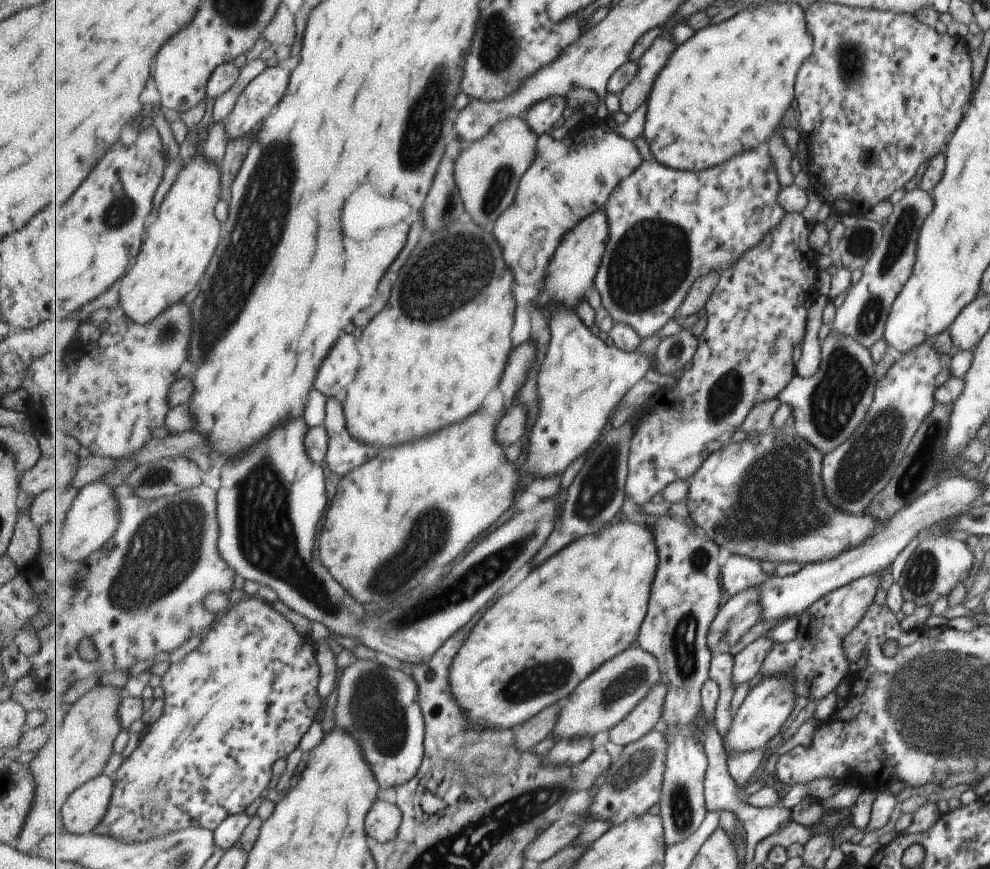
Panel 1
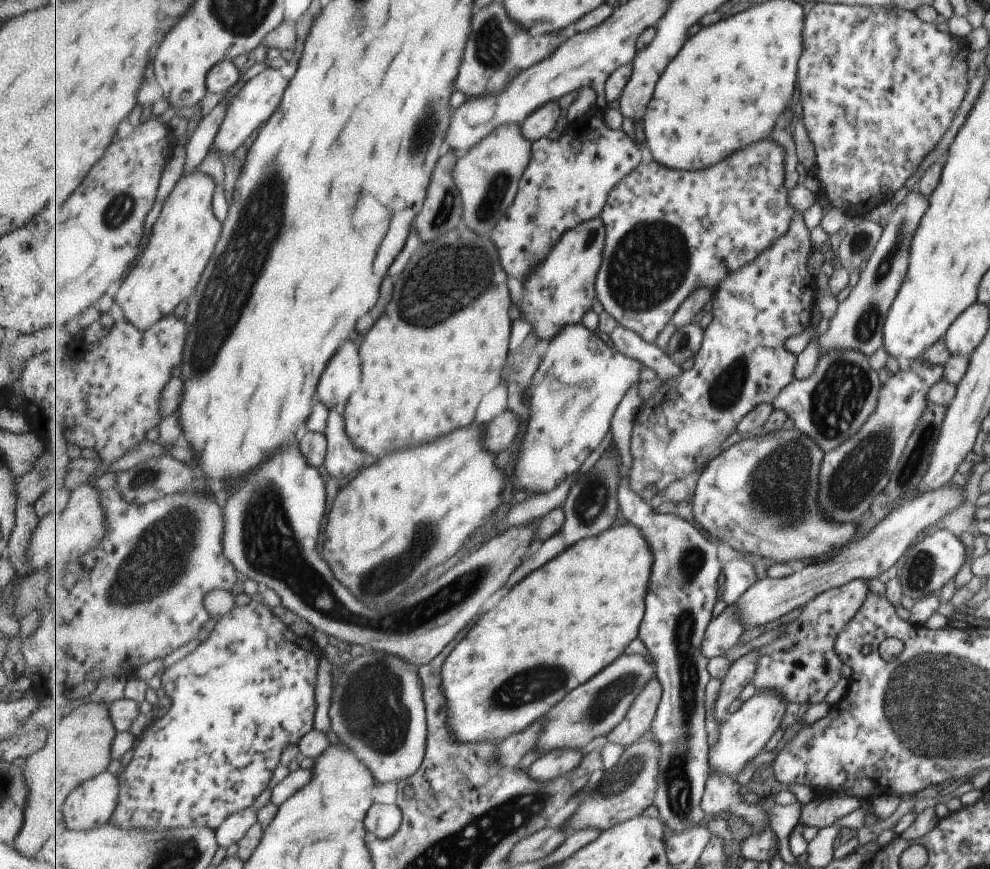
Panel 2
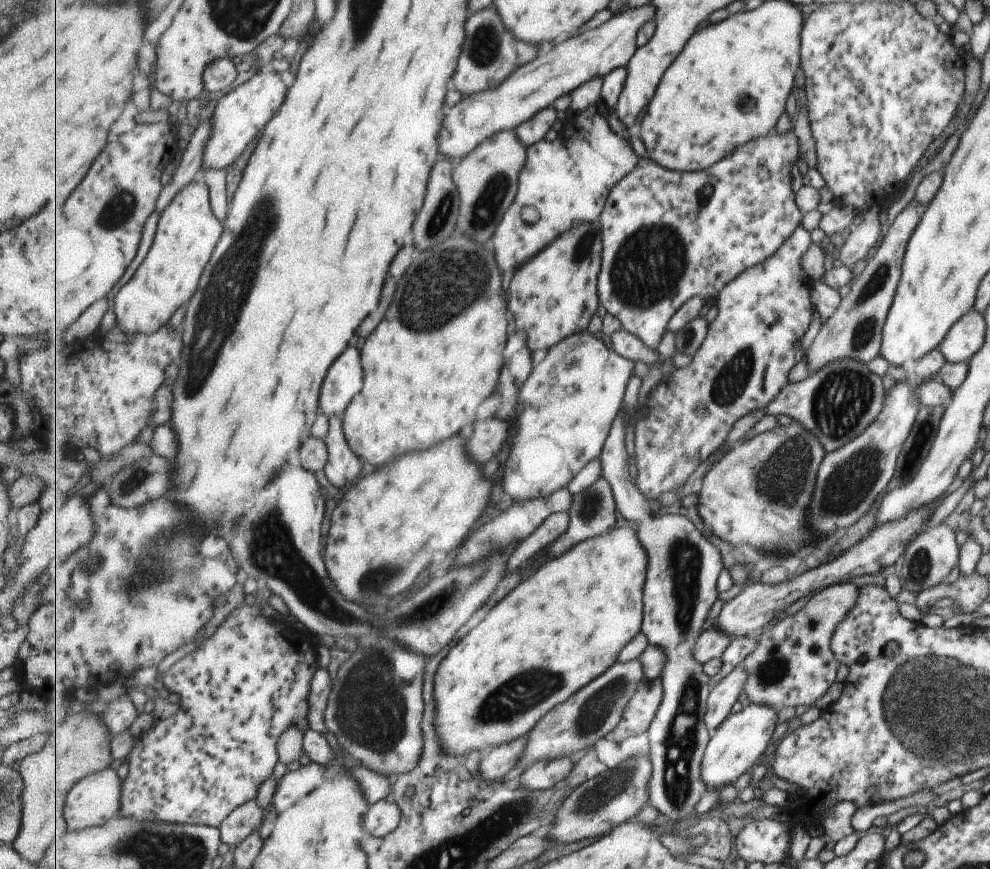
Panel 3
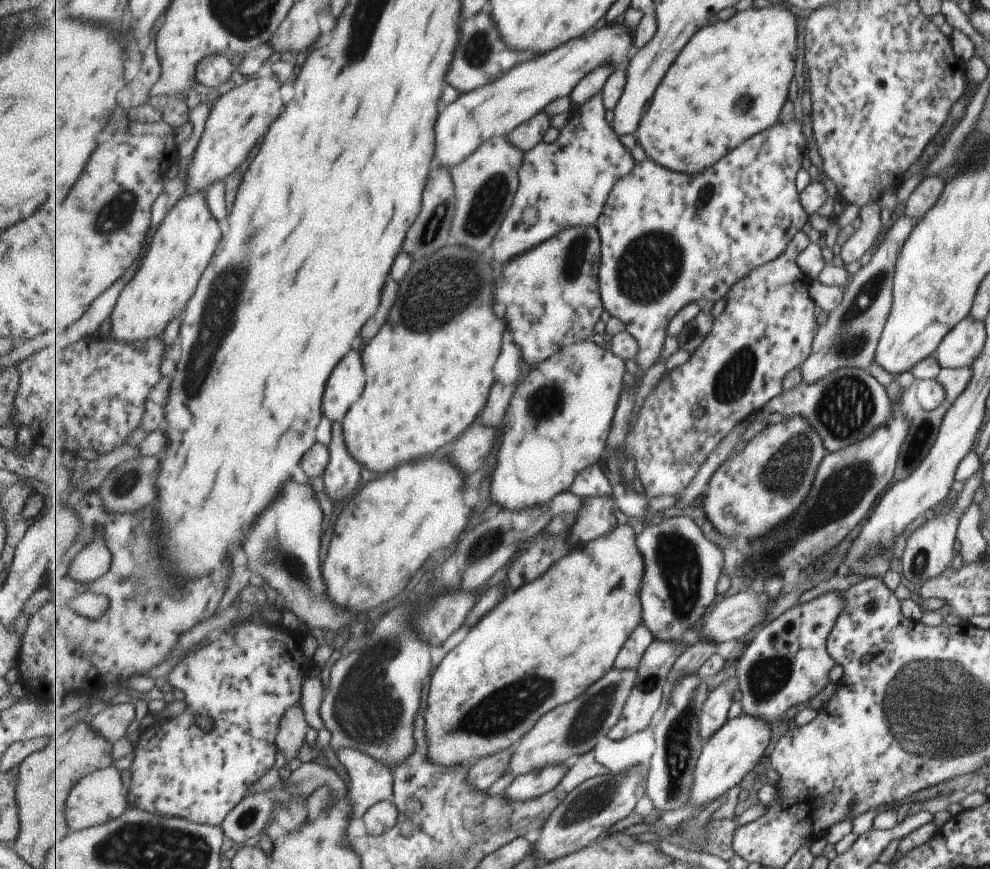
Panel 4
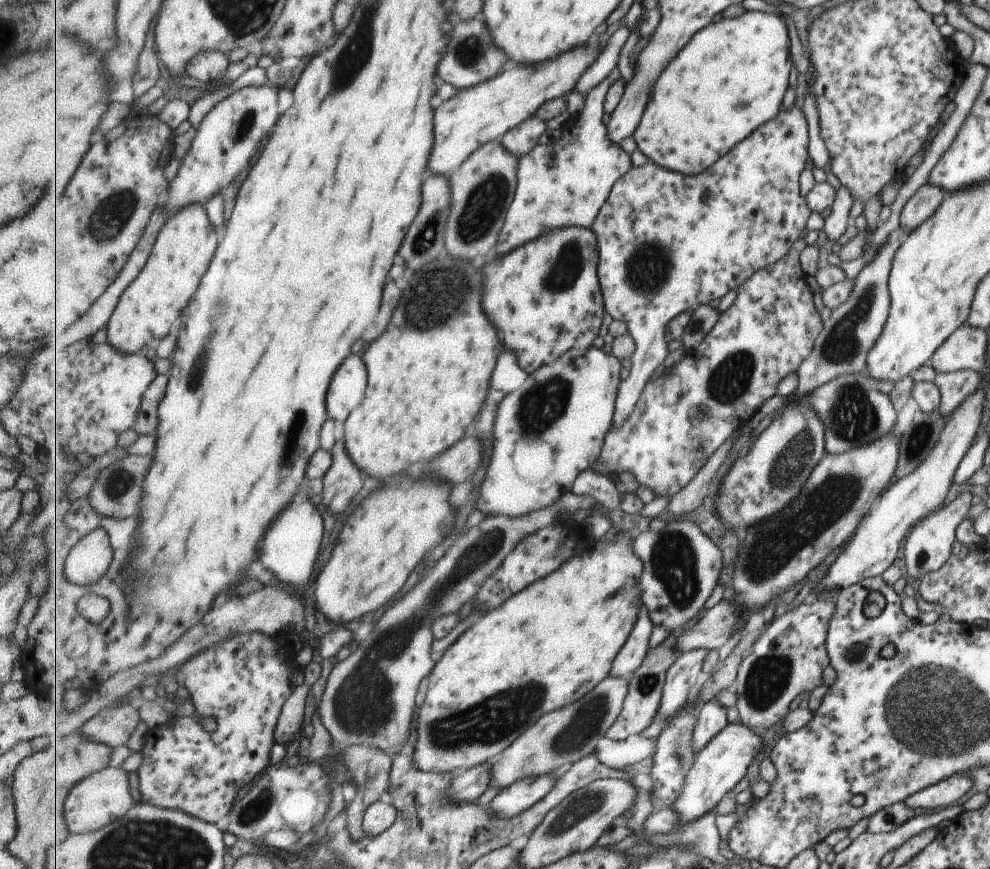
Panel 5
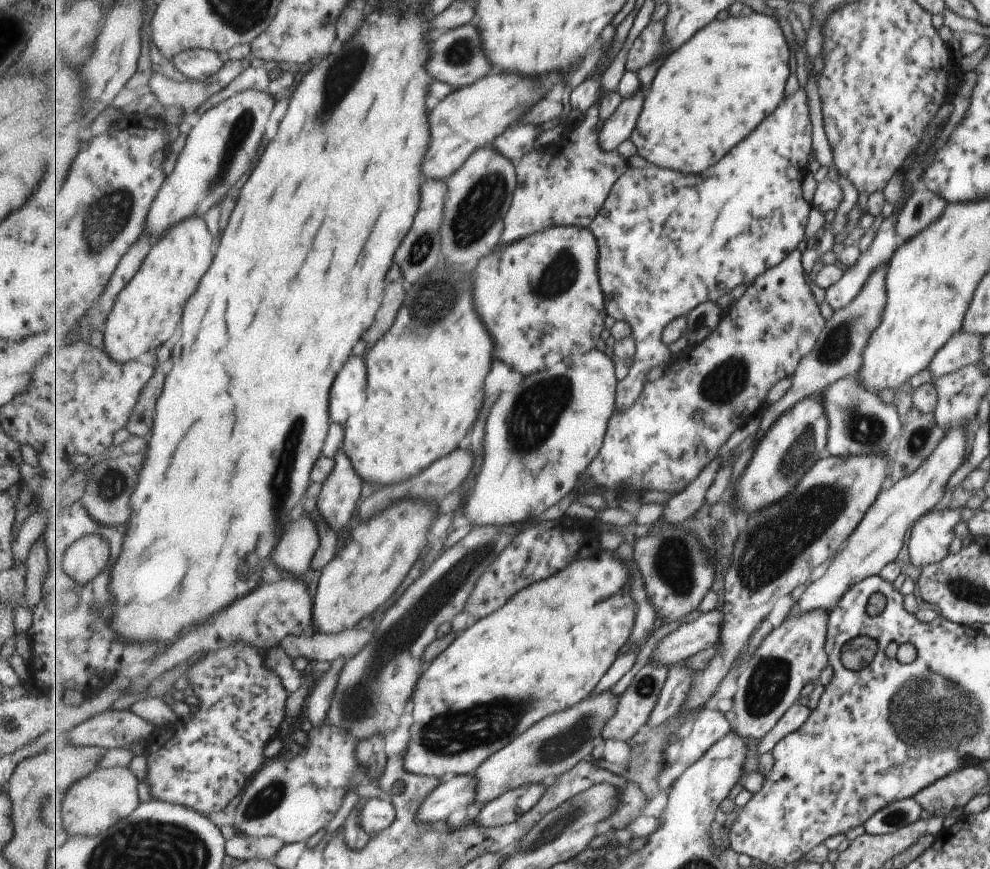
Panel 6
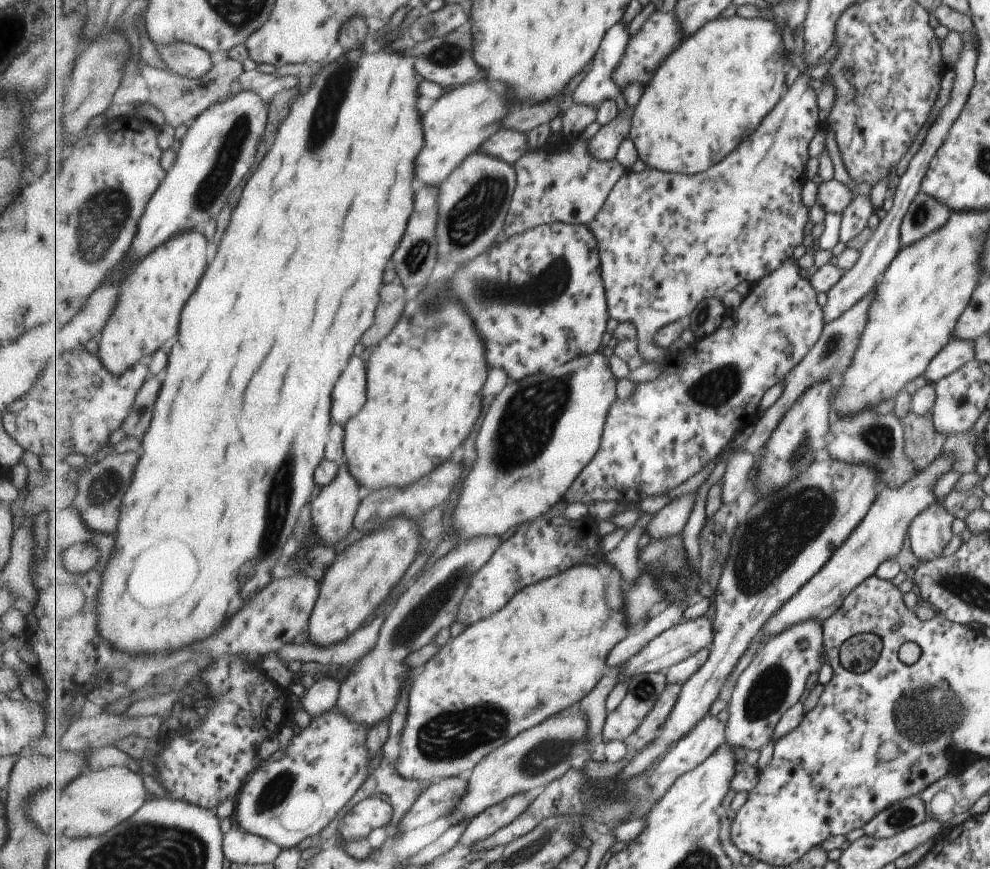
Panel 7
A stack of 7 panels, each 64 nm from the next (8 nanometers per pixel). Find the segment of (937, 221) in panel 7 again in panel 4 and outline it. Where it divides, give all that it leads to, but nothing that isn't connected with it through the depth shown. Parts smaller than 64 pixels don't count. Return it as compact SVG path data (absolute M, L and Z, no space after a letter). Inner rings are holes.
M936 173L924 177L915 186L915 190L911 192L909 198L906 200L902 216L907 216L907 218L915 221L919 220L935 204L935 200L939 198L943 186L944 181Z

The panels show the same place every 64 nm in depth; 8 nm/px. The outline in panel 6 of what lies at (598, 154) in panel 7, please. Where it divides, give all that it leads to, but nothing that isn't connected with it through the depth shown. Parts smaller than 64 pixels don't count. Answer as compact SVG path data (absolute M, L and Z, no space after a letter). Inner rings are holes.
M639 85L633 95L622 100L617 112L601 127L599 142L605 152L615 152L623 142L632 138L643 112L645 98L647 95L643 94Z

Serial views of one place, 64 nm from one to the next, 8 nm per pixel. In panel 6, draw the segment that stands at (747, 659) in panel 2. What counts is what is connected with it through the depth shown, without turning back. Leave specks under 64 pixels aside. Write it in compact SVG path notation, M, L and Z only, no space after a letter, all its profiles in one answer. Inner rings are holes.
M707 706L698 712L692 731L682 739L674 755L668 758L671 766L685 765L687 768L701 760L707 750L725 738L732 727L723 711Z

